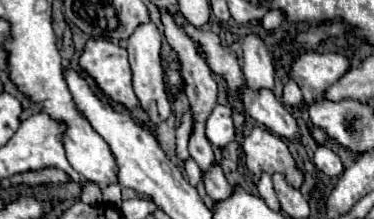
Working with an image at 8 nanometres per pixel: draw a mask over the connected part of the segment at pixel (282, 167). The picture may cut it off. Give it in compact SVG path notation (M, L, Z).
M256 127L248 137L242 141L242 149L246 155L246 167L254 175L254 183L262 173L284 173L288 183L294 187L302 185L302 173L296 169L294 159L288 151L288 145L272 135L268 129Z

